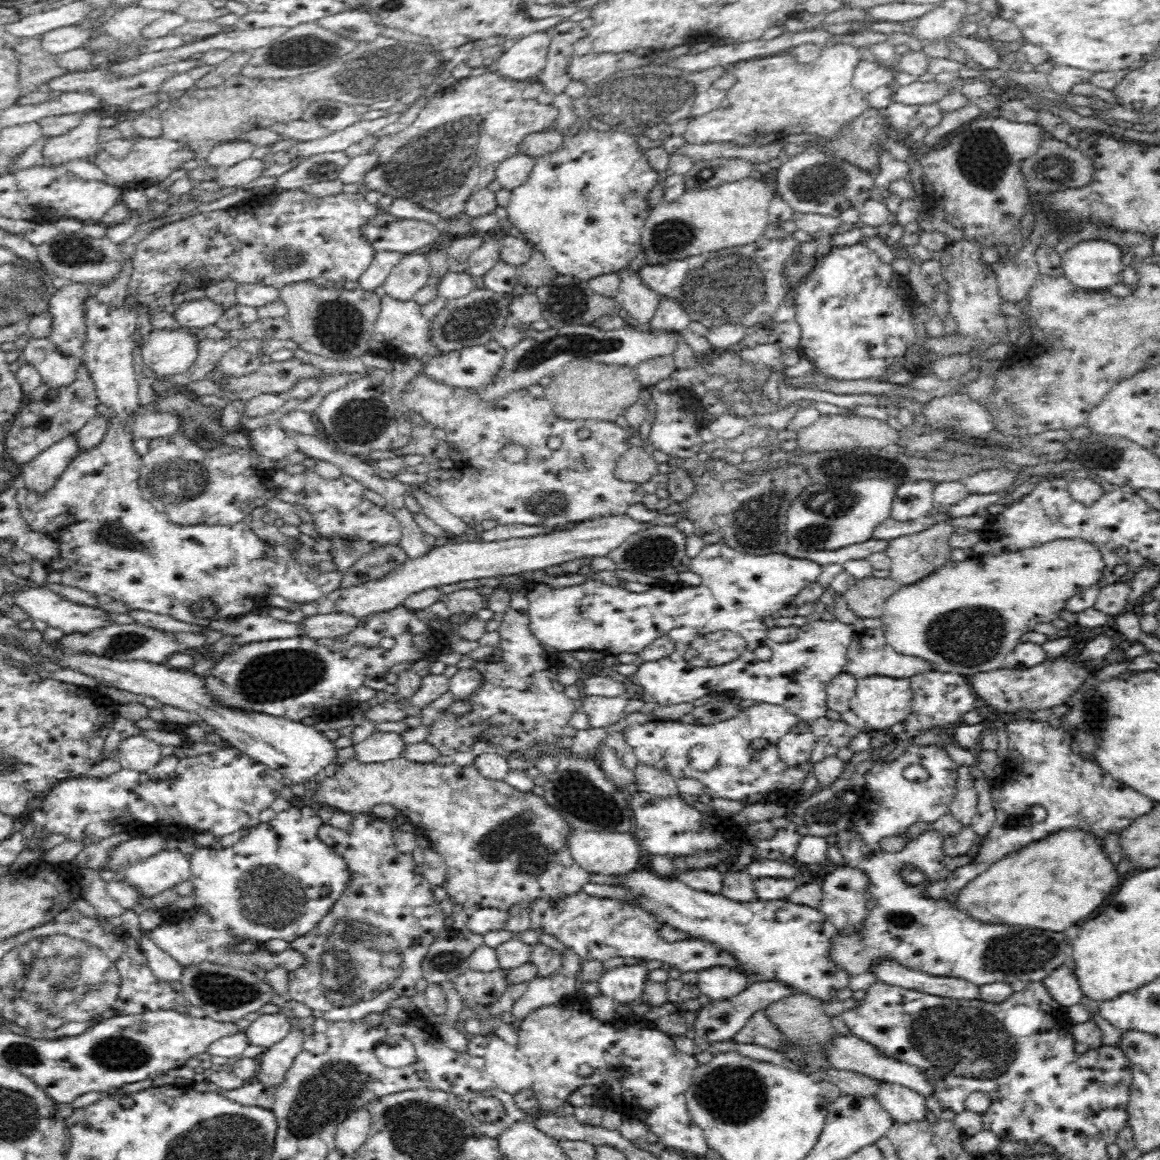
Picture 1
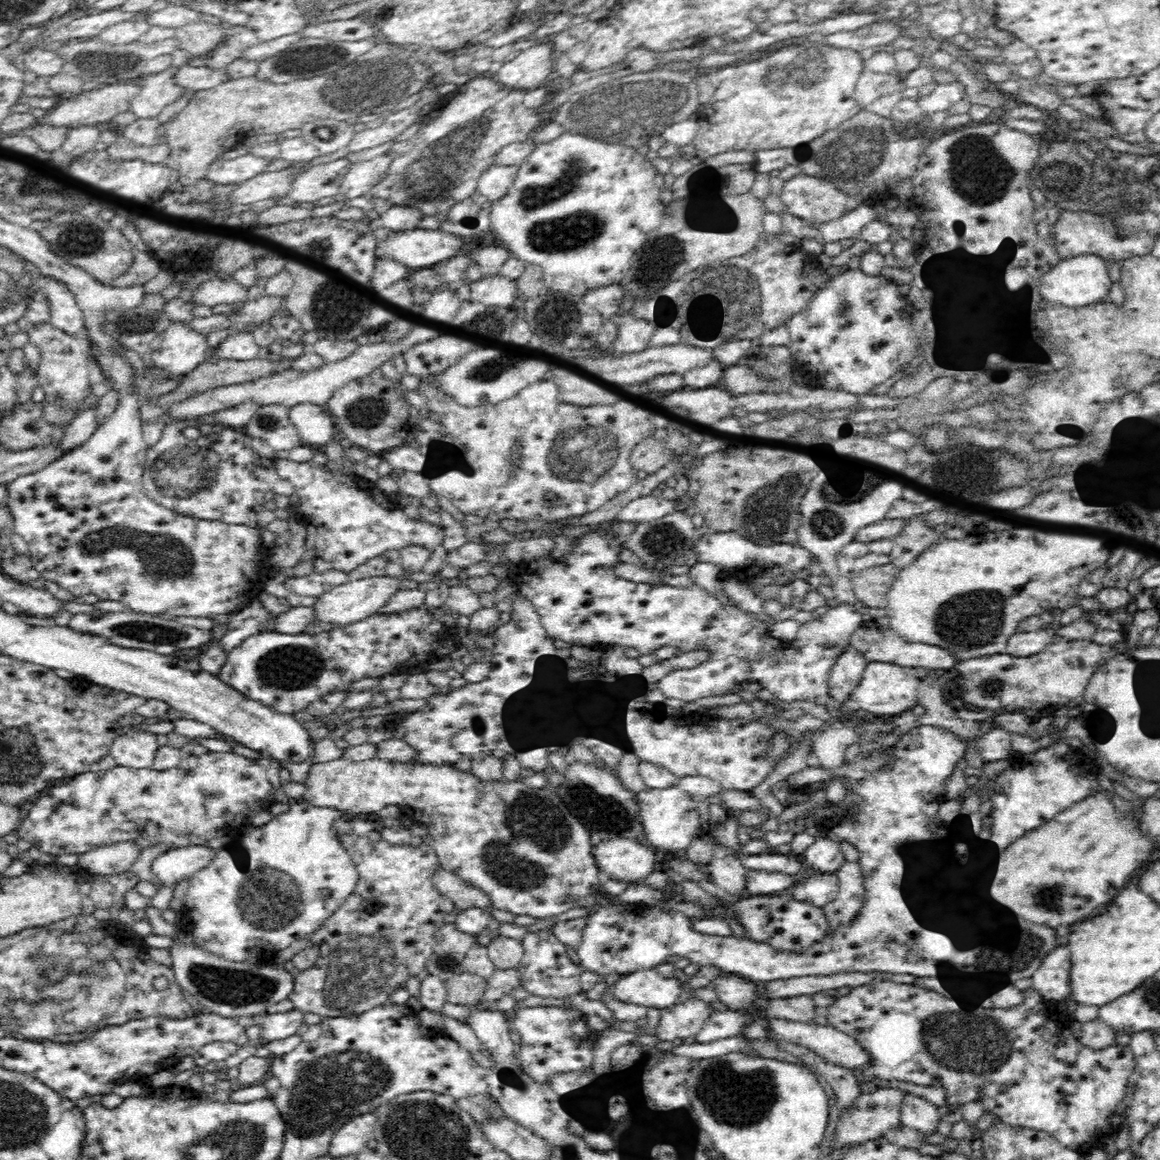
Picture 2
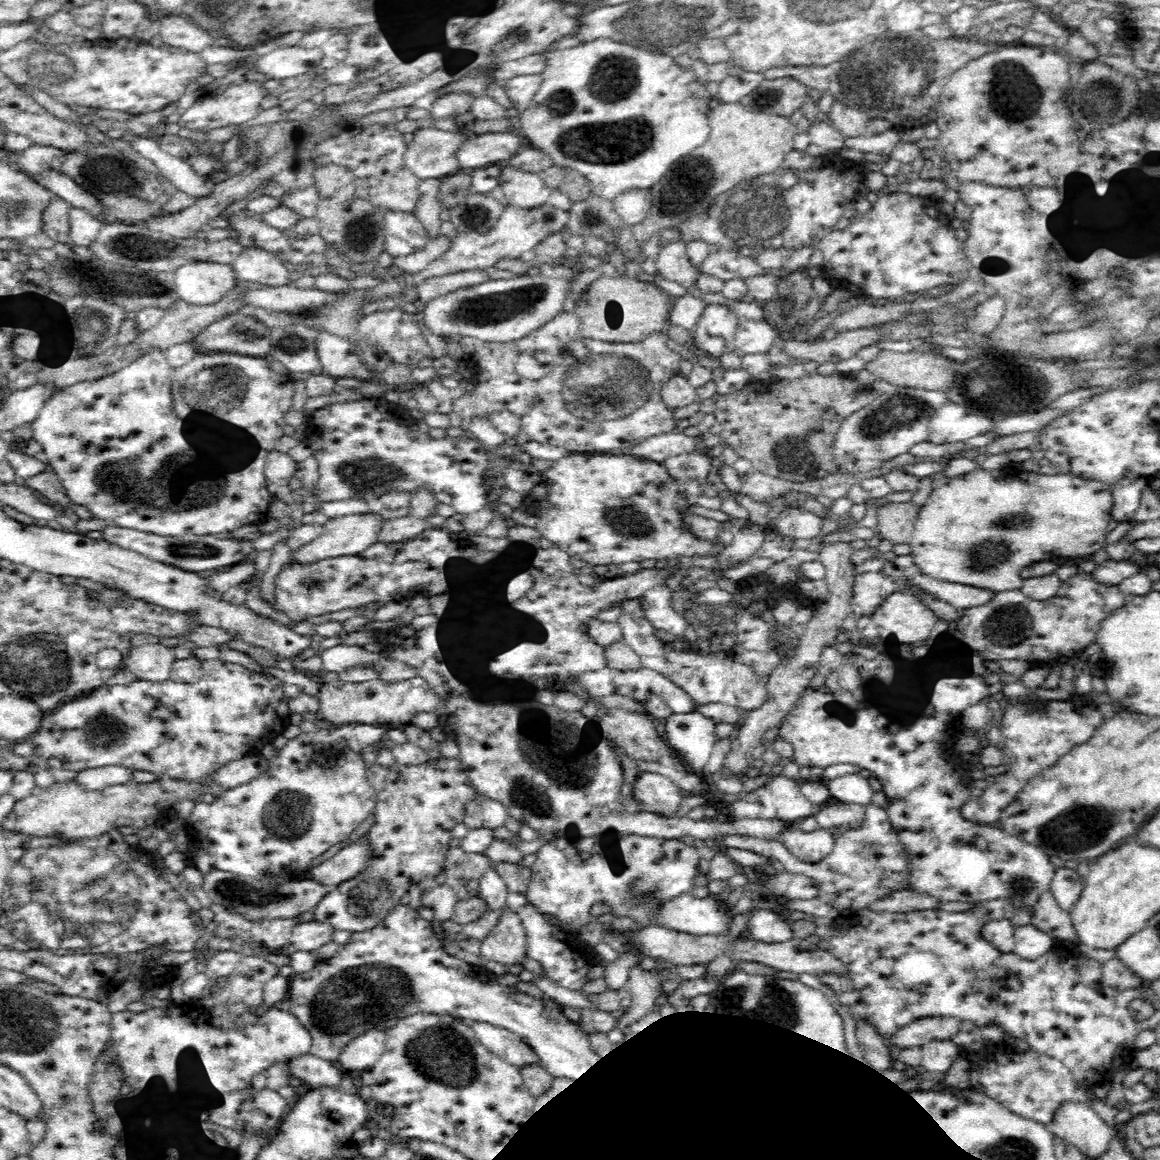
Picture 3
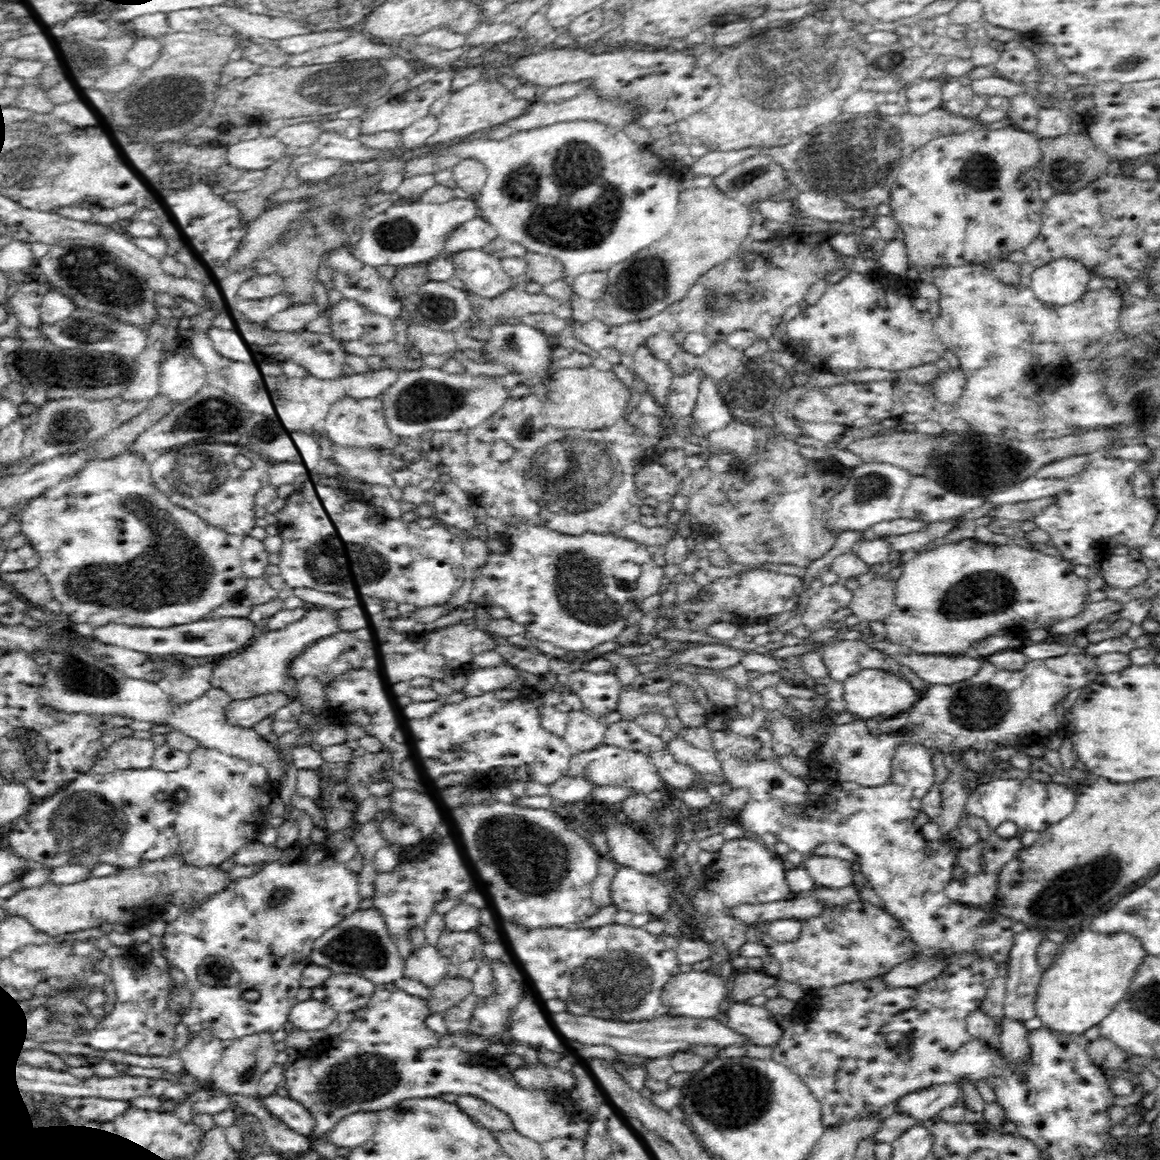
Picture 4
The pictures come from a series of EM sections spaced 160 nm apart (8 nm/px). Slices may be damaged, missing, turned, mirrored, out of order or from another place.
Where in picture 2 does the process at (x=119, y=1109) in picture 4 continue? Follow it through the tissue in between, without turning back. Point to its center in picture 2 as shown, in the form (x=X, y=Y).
(x=5, y=1122)

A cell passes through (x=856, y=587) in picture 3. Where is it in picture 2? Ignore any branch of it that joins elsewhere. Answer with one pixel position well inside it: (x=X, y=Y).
(x=848, y=669)

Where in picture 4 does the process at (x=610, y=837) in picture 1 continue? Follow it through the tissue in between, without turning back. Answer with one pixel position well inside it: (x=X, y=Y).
(x=634, y=892)

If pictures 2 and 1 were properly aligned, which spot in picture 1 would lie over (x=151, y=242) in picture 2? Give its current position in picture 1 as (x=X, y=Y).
(x=144, y=262)

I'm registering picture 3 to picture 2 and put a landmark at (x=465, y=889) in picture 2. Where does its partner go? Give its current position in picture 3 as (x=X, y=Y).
(x=483, y=807)

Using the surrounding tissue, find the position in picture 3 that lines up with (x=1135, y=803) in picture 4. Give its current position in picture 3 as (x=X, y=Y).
(x=1158, y=732)

